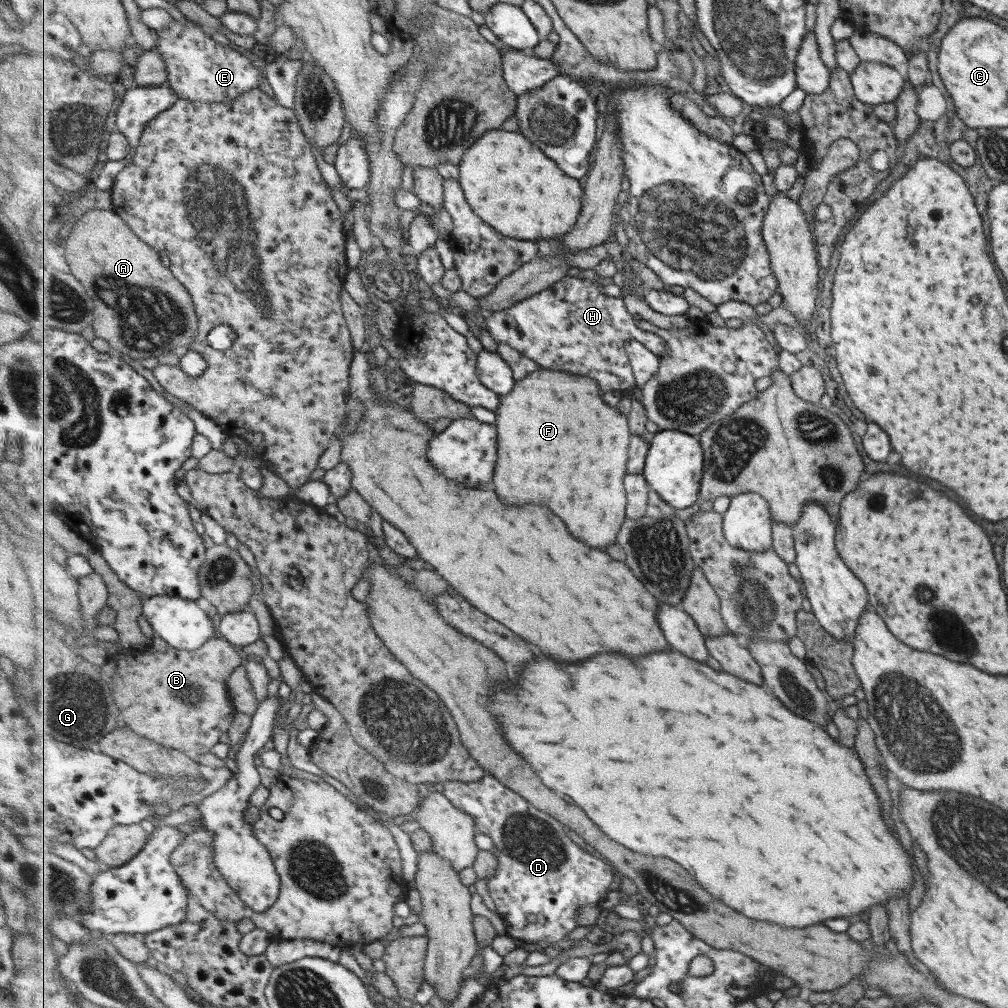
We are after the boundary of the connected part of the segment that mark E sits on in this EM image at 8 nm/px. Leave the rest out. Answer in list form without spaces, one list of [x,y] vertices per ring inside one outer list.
[[[189,20],[172,23],[159,31],[159,42],[154,49],[168,66],[168,84],[180,98],[193,102],[208,102],[219,105],[220,102],[231,102],[238,96],[247,94],[261,86],[263,70],[251,62],[252,52],[241,54],[239,50],[219,44],[207,34],[204,26]]]

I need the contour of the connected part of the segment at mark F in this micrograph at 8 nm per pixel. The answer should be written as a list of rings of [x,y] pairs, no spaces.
[[[541,368],[517,381],[511,393],[501,396],[496,417],[501,458],[497,462],[495,486],[501,498],[509,504],[551,504],[549,508],[561,514],[569,522],[569,530],[583,542],[597,548],[613,544],[627,515],[629,500],[623,478],[627,474],[631,430],[621,410],[603,402],[599,382],[589,376]]]

